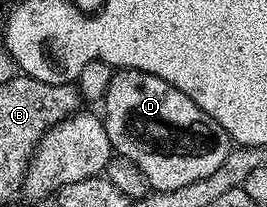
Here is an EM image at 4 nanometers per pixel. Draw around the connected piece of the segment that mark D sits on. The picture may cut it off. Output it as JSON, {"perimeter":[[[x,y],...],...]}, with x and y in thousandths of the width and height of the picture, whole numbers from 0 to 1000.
{"perimeter":[[[431,338],[378,478],[386,614],[427,739],[513,792],[569,923],[682,908],[787,850],[873,720],[861,657],[693,444],[509,338]]]}

